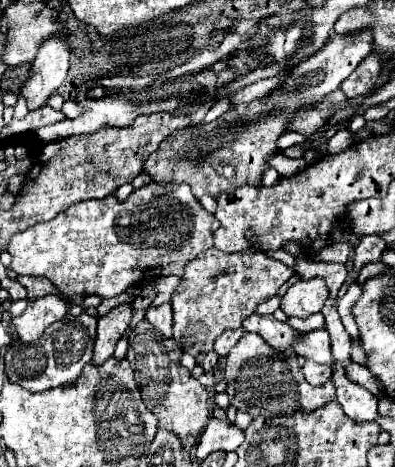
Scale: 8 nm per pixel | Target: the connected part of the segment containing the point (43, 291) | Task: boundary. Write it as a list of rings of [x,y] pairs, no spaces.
[[[16,277],[16,281],[26,287],[30,301],[46,297],[46,295],[56,295],[56,297],[64,299],[62,293],[58,293],[58,289],[54,289],[54,285],[50,285],[50,281],[42,279],[42,277]]]

